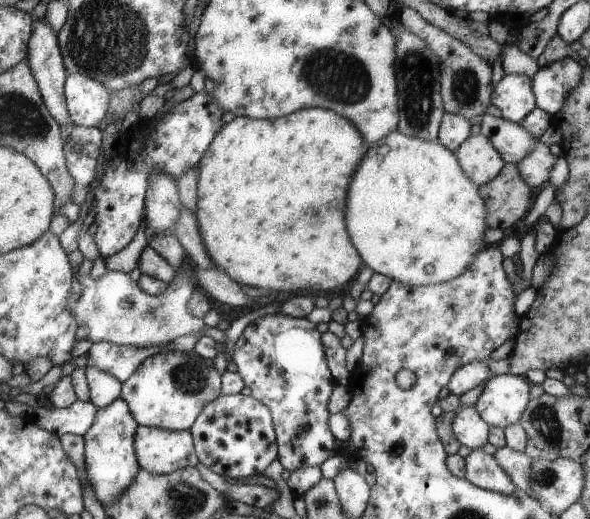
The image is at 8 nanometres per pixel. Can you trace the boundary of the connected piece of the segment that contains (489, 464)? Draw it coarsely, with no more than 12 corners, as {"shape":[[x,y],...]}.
{"shape":[[473,449],[466,479],[490,491],[514,493],[516,484],[494,454]]}

